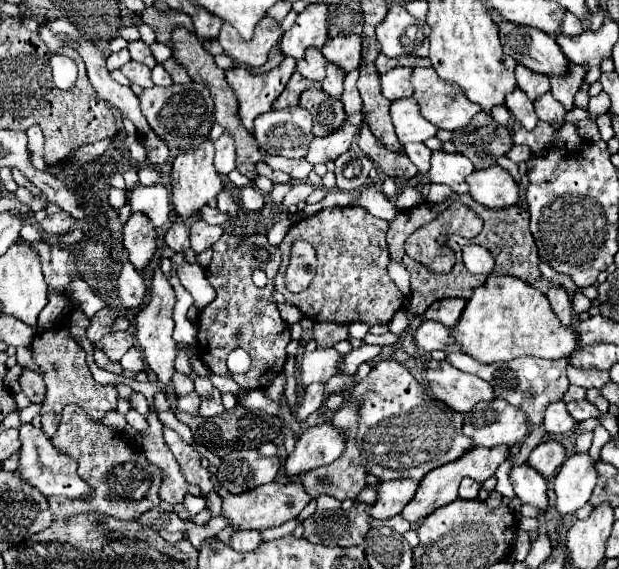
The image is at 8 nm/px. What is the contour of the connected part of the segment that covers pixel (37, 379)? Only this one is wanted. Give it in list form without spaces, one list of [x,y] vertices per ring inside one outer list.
[[[23,366],[23,372],[19,376],[19,386],[21,386],[21,392],[35,404],[41,404],[41,396],[45,392],[45,382],[43,382],[43,376],[31,368],[25,368]]]

